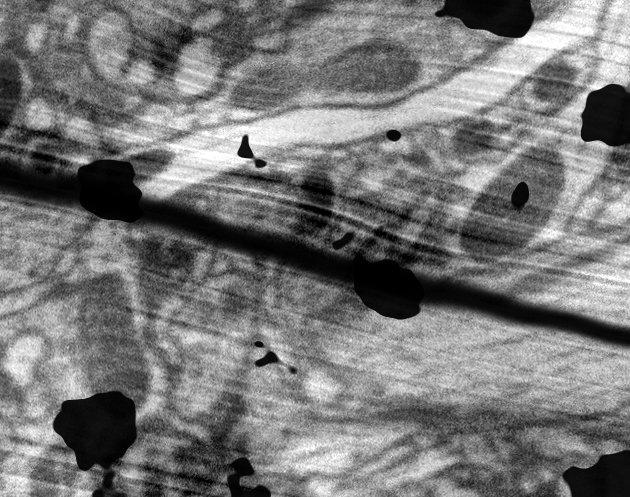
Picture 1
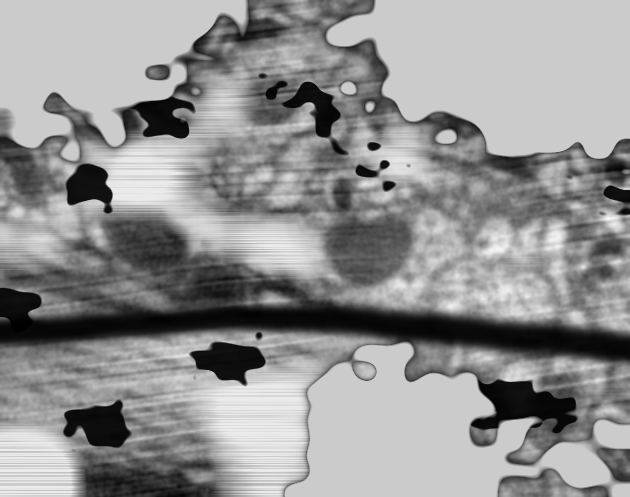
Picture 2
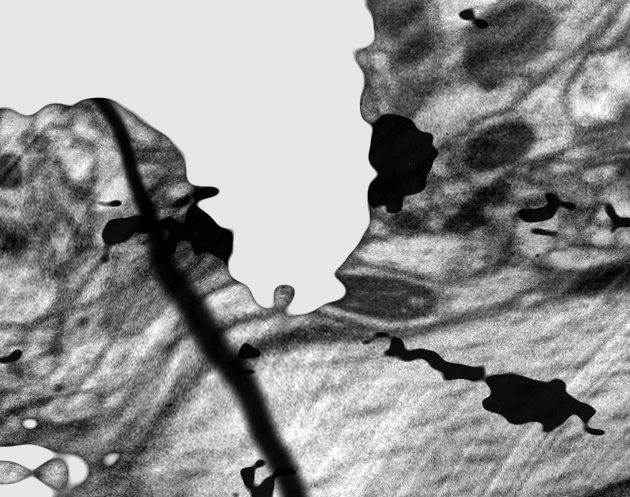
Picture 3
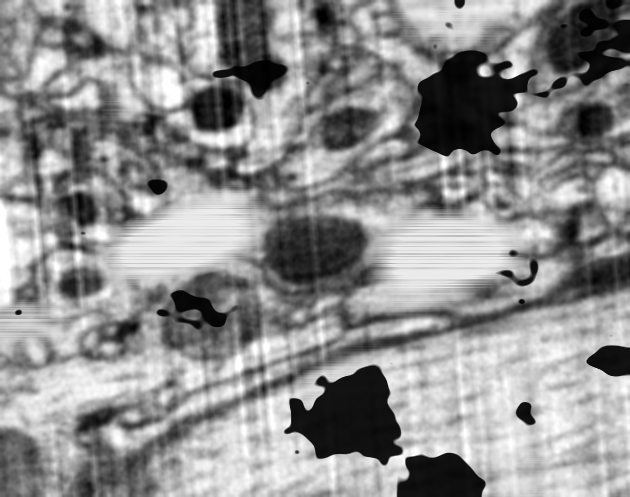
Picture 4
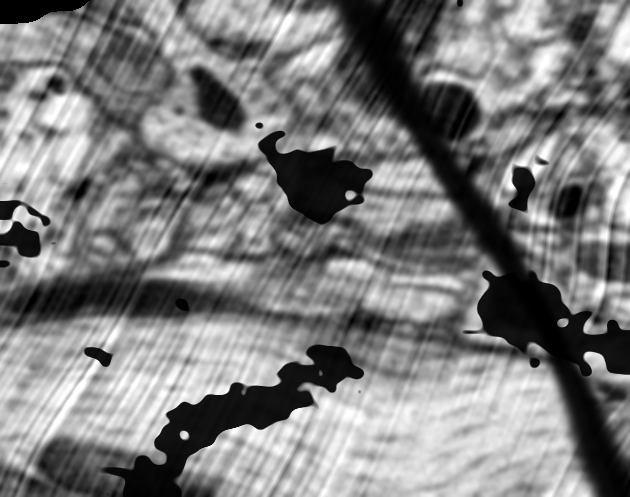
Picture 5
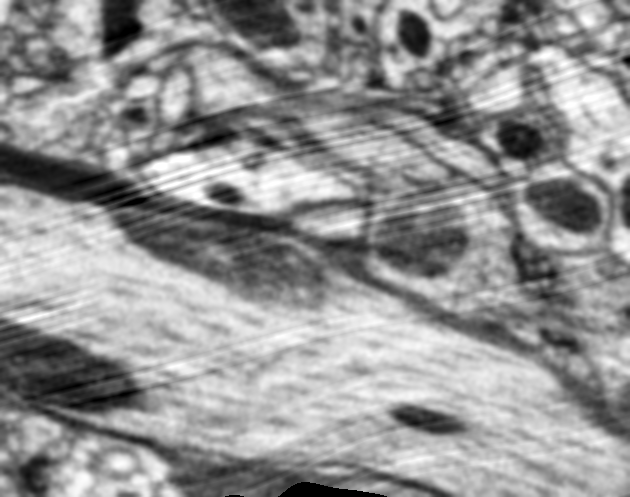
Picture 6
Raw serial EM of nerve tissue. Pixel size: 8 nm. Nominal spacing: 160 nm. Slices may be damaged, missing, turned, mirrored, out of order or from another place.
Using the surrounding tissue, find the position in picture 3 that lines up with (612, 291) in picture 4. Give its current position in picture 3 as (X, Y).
(523, 308)

